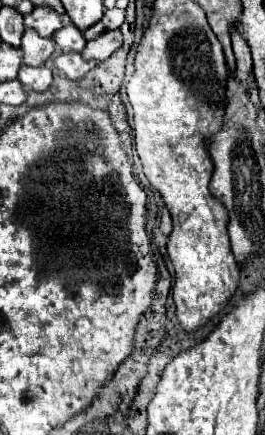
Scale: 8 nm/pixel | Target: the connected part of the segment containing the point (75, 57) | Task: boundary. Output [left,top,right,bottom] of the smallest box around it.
[54,52,96,80]

